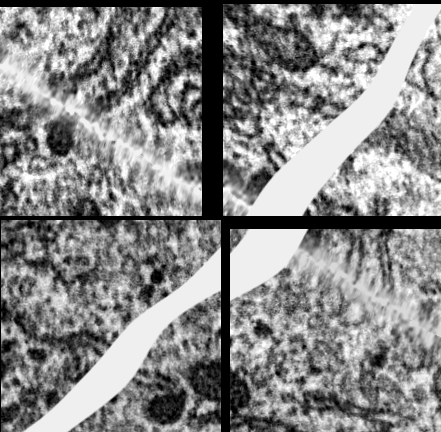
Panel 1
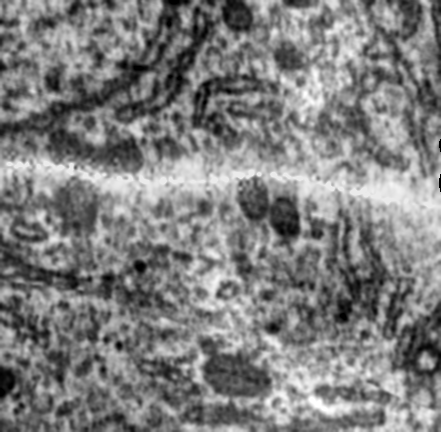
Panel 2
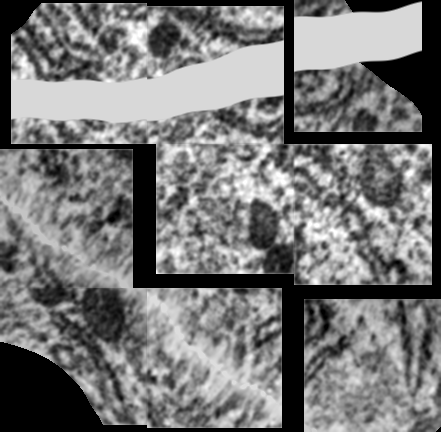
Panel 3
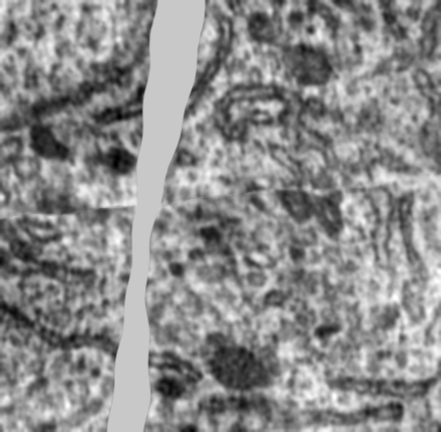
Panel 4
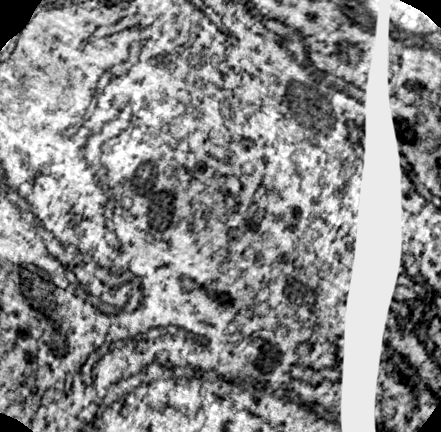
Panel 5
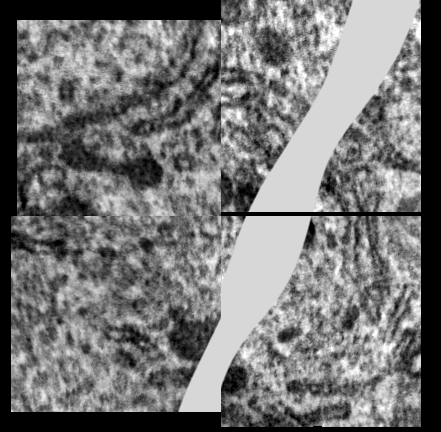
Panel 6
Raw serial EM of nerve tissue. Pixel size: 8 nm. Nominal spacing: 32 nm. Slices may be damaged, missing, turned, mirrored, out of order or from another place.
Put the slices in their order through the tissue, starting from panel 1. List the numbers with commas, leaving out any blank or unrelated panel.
1, 3, 5, 4, 6, 2

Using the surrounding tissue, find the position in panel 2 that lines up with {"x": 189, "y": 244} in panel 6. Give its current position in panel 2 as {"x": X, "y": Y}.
{"x": 183, "y": 266}

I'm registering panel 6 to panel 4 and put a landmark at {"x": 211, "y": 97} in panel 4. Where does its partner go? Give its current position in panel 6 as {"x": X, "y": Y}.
{"x": 208, "y": 103}

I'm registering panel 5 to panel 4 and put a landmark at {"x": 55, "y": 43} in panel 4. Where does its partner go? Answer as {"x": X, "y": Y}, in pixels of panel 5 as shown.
{"x": 192, "y": 422}

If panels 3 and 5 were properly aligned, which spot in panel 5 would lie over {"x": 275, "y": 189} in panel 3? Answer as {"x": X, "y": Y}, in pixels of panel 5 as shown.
{"x": 151, "y": 253}

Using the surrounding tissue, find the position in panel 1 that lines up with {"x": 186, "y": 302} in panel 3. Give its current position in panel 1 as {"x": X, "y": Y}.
{"x": 307, "y": 317}

